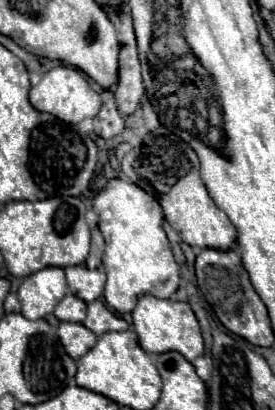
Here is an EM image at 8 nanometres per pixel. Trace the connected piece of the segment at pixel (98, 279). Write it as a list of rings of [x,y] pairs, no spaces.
[[[71,266],[65,270],[65,280],[69,292],[85,302],[95,302],[103,294],[105,274],[101,270],[91,270],[87,266]]]

